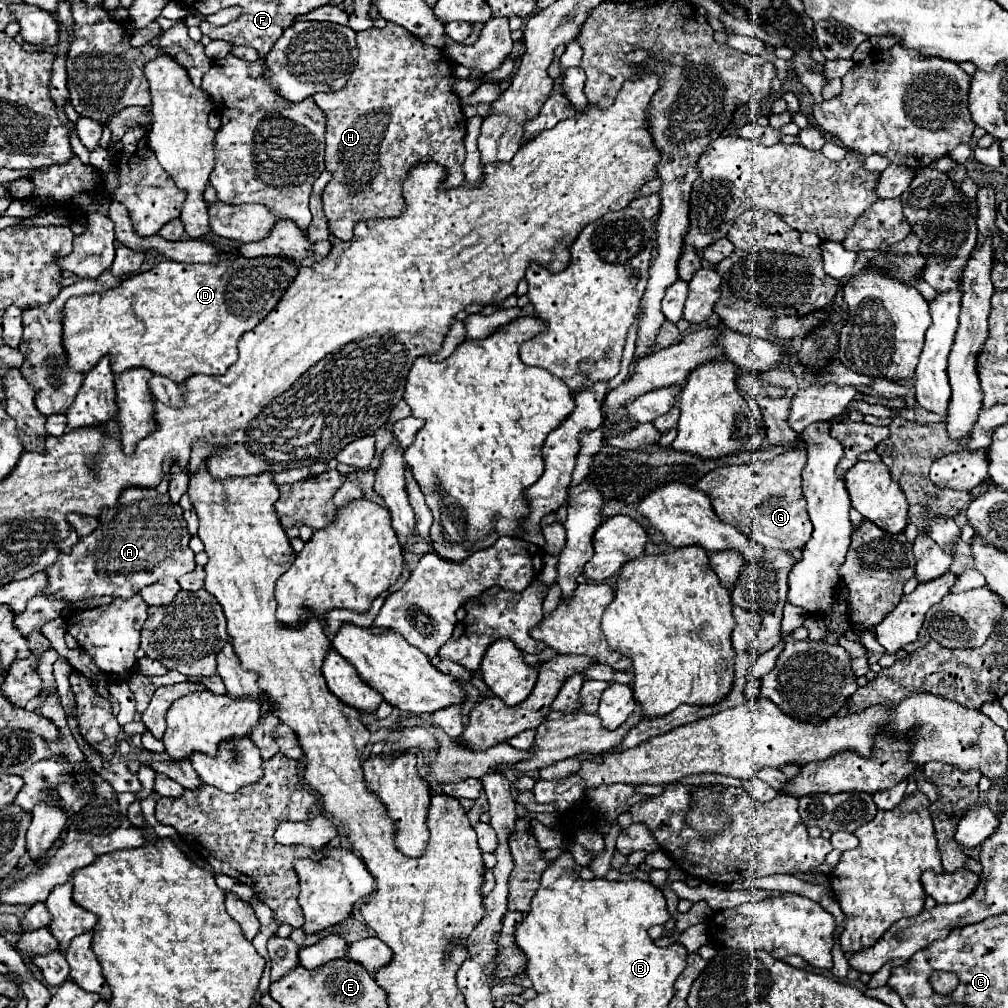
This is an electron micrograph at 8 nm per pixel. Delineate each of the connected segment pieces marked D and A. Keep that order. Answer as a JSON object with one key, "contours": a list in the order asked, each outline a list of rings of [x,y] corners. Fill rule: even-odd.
{"contours":[[[[220,256],[218,264],[180,264],[164,260],[152,270],[132,274],[118,288],[70,298],[62,312],[62,346],[66,350],[68,368],[74,372],[90,372],[100,358],[110,354],[114,374],[132,368],[148,368],[158,376],[166,376],[182,384],[194,374],[224,374],[238,360],[238,338],[252,330],[278,304],[288,284],[294,280],[298,266],[284,258],[228,258]]],[[[126,488],[122,492],[122,498],[118,498],[118,504],[114,508],[104,508],[100,514],[100,526],[78,540],[78,544],[72,546],[70,554],[58,556],[58,560],[46,568],[48,584],[44,596],[54,596],[66,602],[78,602],[94,596],[114,596],[114,598],[130,598],[136,592],[140,592],[144,586],[158,582],[160,578],[172,576],[180,578],[194,570],[194,552],[190,550],[190,534],[186,528],[186,520],[182,516],[180,504],[172,504],[168,494],[156,492],[156,488]]]]}

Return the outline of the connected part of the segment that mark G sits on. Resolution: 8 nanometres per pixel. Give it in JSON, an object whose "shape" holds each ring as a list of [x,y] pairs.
{"shape":[[[790,450],[772,460],[756,460],[752,464],[722,466],[698,480],[696,490],[704,492],[716,516],[740,528],[748,538],[764,548],[794,550],[804,548],[812,536],[812,524],[806,512],[806,500],[800,488],[800,472],[806,464],[806,450]]]}

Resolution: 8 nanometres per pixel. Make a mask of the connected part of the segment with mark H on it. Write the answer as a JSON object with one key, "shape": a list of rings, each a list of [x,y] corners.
{"shape":[[[388,22],[384,28],[370,28],[364,32],[356,34],[356,44],[360,50],[356,68],[348,80],[348,84],[342,90],[336,92],[326,92],[326,94],[314,94],[314,102],[318,104],[318,108],[326,114],[328,126],[326,126],[326,170],[332,172],[332,180],[328,182],[328,186],[322,192],[322,200],[324,200],[324,212],[330,224],[330,232],[338,238],[338,240],[350,240],[354,236],[354,226],[360,220],[372,220],[376,216],[384,216],[384,218],[392,218],[398,216],[404,210],[404,202],[402,202],[402,182],[406,180],[408,172],[424,158],[428,156],[430,160],[442,164],[444,168],[448,168],[448,178],[446,178],[446,186],[460,186],[464,182],[464,172],[462,172],[462,164],[464,164],[464,134],[466,134],[466,116],[462,112],[460,106],[460,98],[454,92],[454,82],[456,76],[452,72],[452,64],[446,56],[446,52],[442,48],[434,48],[424,44],[422,40],[418,40],[414,34],[406,32],[406,28]]]}

